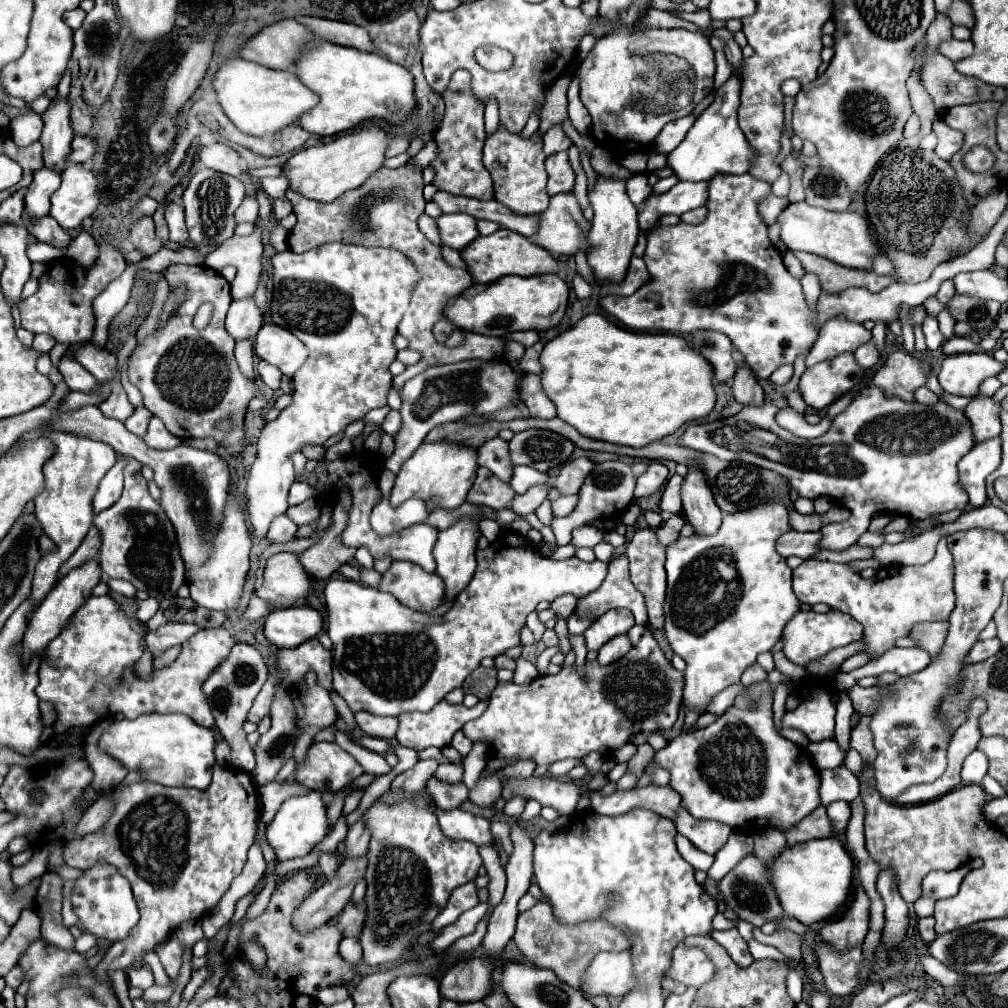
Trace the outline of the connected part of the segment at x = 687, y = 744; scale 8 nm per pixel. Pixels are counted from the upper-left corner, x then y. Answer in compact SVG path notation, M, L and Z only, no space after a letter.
M760 682L746 688L746 692L742 692L736 698L736 704L730 706L714 724L702 730L694 730L690 734L680 734L672 742L668 742L666 748L656 752L654 760L670 772L670 784L682 796L682 808L688 814L692 814L694 818L706 818L728 824L734 830L750 834L764 830L778 830L784 834L790 828L794 828L794 824L804 820L814 808L820 806L818 798L820 772L814 768L804 748L782 738L774 730L772 688L768 682Z

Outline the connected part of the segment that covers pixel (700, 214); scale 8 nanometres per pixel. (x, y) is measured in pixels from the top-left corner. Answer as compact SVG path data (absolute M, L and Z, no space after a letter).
M696 208L696 210L688 210L686 214L682 214L680 218L682 218L682 222L686 222L686 224L698 224L698 222L702 222L704 218L706 218L706 208Z

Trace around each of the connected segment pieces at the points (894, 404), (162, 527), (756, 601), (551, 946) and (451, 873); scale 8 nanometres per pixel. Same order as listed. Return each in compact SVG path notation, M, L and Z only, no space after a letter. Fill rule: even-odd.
M870 384L858 392L852 404L840 412L830 430L814 440L802 440L792 432L780 428L774 420L778 408L766 400L762 408L746 406L738 414L716 420L700 426L688 426L680 436L680 444L698 452L712 454L722 460L742 460L756 464L760 468L768 468L788 478L792 490L796 490L802 498L816 500L820 496L828 496L838 504L852 507L852 514L846 522L826 524L820 528L820 548L822 550L846 550L856 544L860 536L868 530L872 517L880 512L892 512L896 516L908 516L910 520L924 520L932 514L942 514L948 510L964 510L968 506L966 490L958 484L958 460L966 456L974 446L974 434L970 434L970 420L966 420L964 410L956 410L946 402L938 400L936 406L926 406L918 402L904 402L898 396L886 396L882 388Z
M126 456L124 492L120 500L94 516L94 524L102 530L98 564L110 578L128 580L138 590L146 590L152 598L164 600L176 596L178 588L184 584L184 564L178 554L174 528L156 501L161 497L161 490L154 481L149 481L146 486L140 468L142 464L138 464L138 460Z
M770 502L748 512L724 514L716 536L692 534L666 548L668 588L664 600L664 632L672 650L686 662L684 708L694 708L700 714L706 712L706 704L726 686L740 682L740 674L756 662L758 654L772 650L786 622L798 612L800 600L792 592L792 570L786 566L786 558L774 548L776 538L788 530L788 510L784 504ZM722 566L734 570L732 580L722 578Z
M538 902L530 910L522 912L518 916L518 926L514 934L514 942L518 950L536 966L552 970L558 980L564 984L570 984L576 990L582 990L582 972L590 966L590 960L602 950L618 952L618 948L630 948L632 940L630 936L624 936L624 932L612 928L606 920L586 920L578 924L562 924L556 920L552 908L548 902Z
M420 794L414 800L400 802L396 806L384 806L376 802L374 806L370 806L364 818L372 832L372 840L368 850L370 862L366 870L366 920L360 934L360 944L364 950L362 960L374 966L374 962L404 960L410 948L418 942L418 936L432 930L434 902L442 910L454 888L476 878L482 858L476 844L470 844L468 840L450 840L438 828L438 818L434 816L434 808L430 806L426 794Z

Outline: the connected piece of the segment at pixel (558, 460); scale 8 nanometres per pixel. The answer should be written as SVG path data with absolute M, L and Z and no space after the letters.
M524 430L510 440L512 464L534 466L540 472L552 472L560 464L566 464L572 450L574 444L570 440L548 430Z

